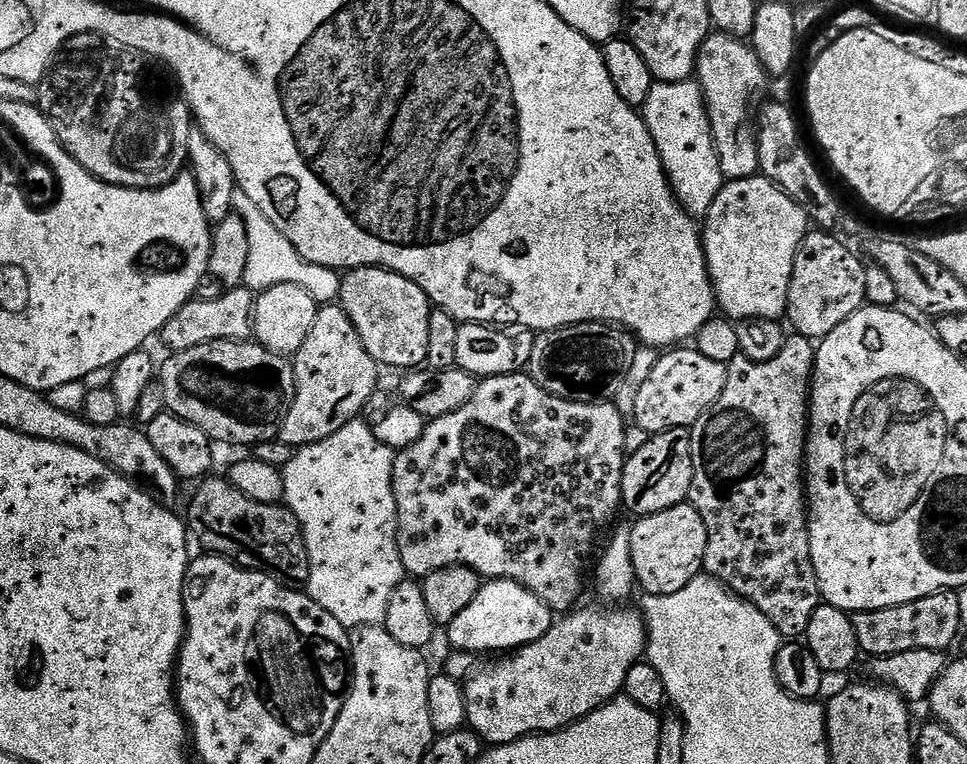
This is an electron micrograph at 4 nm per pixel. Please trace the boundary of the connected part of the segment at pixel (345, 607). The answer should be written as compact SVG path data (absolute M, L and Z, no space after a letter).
M357 418L351 420L338 434L330 434L330 438L322 438L322 442L307 444L305 448L297 448L290 458L290 462L282 467L284 473L284 499L283 503L298 518L300 529L306 542L306 550L310 558L310 578L306 585L308 597L310 597L326 614L334 614L338 622L346 629L361 628L371 624L383 625L386 618L386 610L390 610L390 598L394 595L394 590L406 578L402 558L398 554L398 542L396 541L396 503L394 502L394 490L392 489L392 471L394 470L394 452L391 448L383 445L382 442L372 433L371 423Z

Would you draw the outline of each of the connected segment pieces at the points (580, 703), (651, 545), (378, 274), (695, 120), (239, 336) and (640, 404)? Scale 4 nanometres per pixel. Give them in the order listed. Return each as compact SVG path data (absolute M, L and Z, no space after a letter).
M628 606L600 607L604 608L580 608L561 620L559 617L542 638L493 659L493 664L485 663L463 685L467 727L477 732L485 745L509 744L525 736L559 732L623 693L630 666L641 663L648 647L648 626L637 609L635 612L624 608Z
M685 502L670 510L662 510L658 514L641 516L635 523L636 525L631 525L630 528L630 558L634 562L637 581L642 585L642 588L645 588L643 591L647 595L678 594L678 590L682 590L682 586L686 586L695 576L704 572L708 531L706 530L706 522L691 503Z
M353 268L340 281L340 307L346 310L350 322L358 330L362 338L362 346L366 346L369 354L375 358L377 365L389 364L400 370L416 370L426 361L426 345L430 343L430 314L433 305L427 294L410 278L389 268Z
M695 79L669 84L653 83L642 115L654 138L654 146L658 146L658 154L668 171L668 181L672 183L681 208L693 218L707 217L714 198L718 198L726 181L718 162L708 108L704 105L699 83Z
M241 286L222 294L222 298L193 298L188 301L170 322L166 322L162 333L164 344L172 352L190 350L215 340L252 340L252 312L256 308L256 296L251 288Z
M676 346L665 351L654 366L654 370L650 370L650 378L646 378L642 390L638 390L638 402L634 402L632 411L634 422L651 434L675 428L691 429L692 425L698 422L698 418L702 418L702 414L706 414L706 410L714 406L714 402L718 402L718 394L722 394L726 386L727 373L725 365L706 358L706 354L702 354L694 346Z

